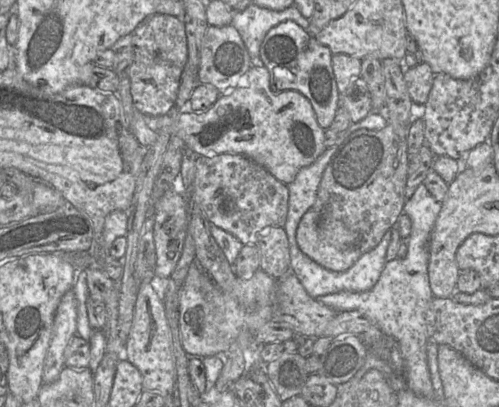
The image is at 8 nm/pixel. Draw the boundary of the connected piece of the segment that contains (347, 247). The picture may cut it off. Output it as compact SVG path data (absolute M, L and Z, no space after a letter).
M311 207L302 216L297 227L296 239L299 248L304 254L322 267L335 272L343 272L348 270L362 255L358 247L357 235L348 229L343 222L328 216L322 216L321 213L314 207Z

